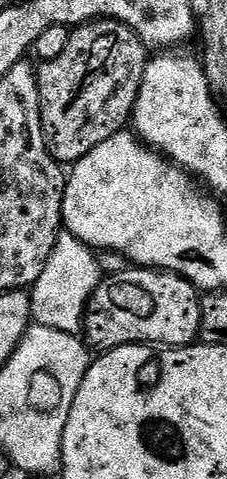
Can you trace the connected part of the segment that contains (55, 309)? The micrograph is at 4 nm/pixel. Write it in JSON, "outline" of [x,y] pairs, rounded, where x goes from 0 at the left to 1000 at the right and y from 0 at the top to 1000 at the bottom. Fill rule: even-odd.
{"outline":[[[295,482],[269,484],[247,514],[159,593],[137,597],[141,670],[167,678],[238,683],[238,691],[348,697],[370,685],[370,653],[388,626],[441,595],[449,568],[423,547],[427,530],[366,511],[339,495]]]}

